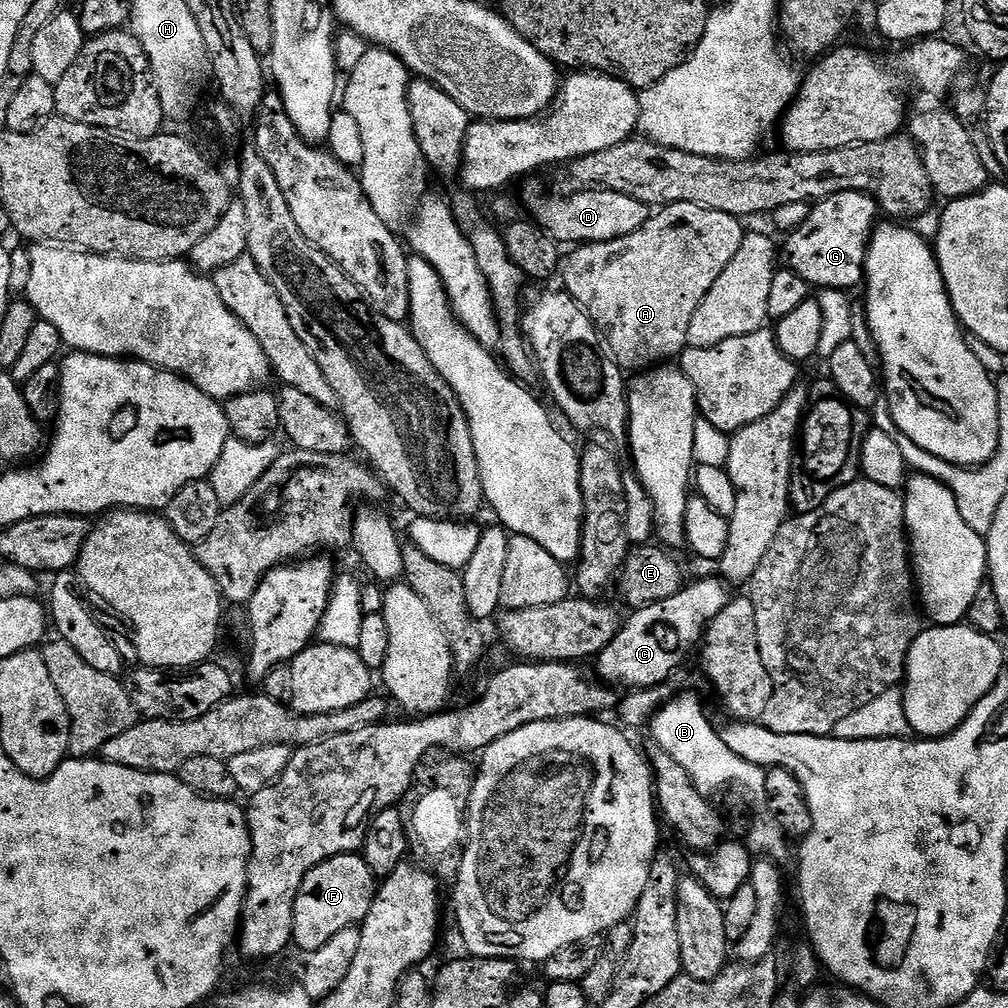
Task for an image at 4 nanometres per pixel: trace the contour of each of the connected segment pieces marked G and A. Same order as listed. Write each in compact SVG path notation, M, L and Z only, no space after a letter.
M839 192L830 198L813 203L809 217L796 229L787 233L785 244L782 244L782 256L787 267L793 268L813 289L843 288L853 290L865 283L864 263L868 257L868 242L877 227L878 205L872 197L864 192Z
M690 202L666 204L657 214L649 215L646 223L634 234L610 240L607 244L582 244L567 253L562 264L563 291L578 302L584 313L596 323L612 357L625 370L647 370L661 362L679 357L688 347L690 318L694 310L710 294L710 286L718 282L718 274L730 266L730 258L738 254L746 235L741 217L722 210L694 206Z

